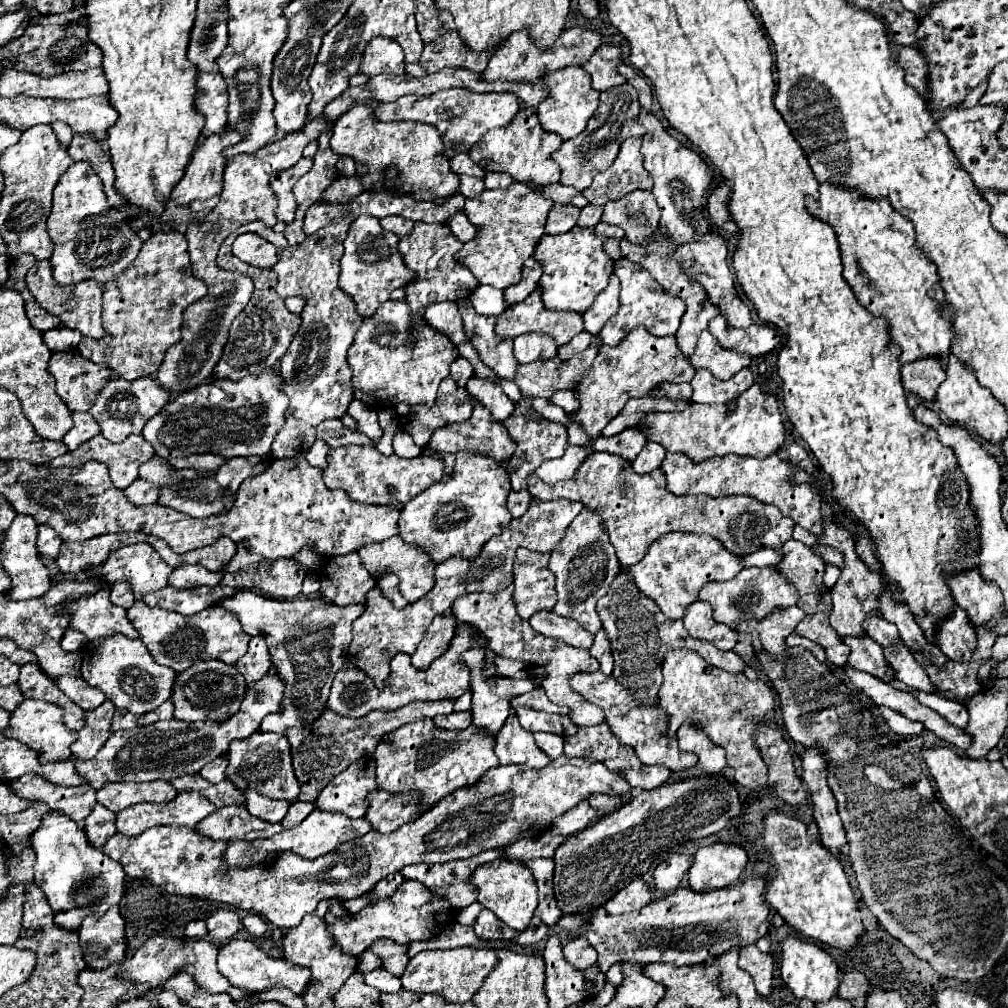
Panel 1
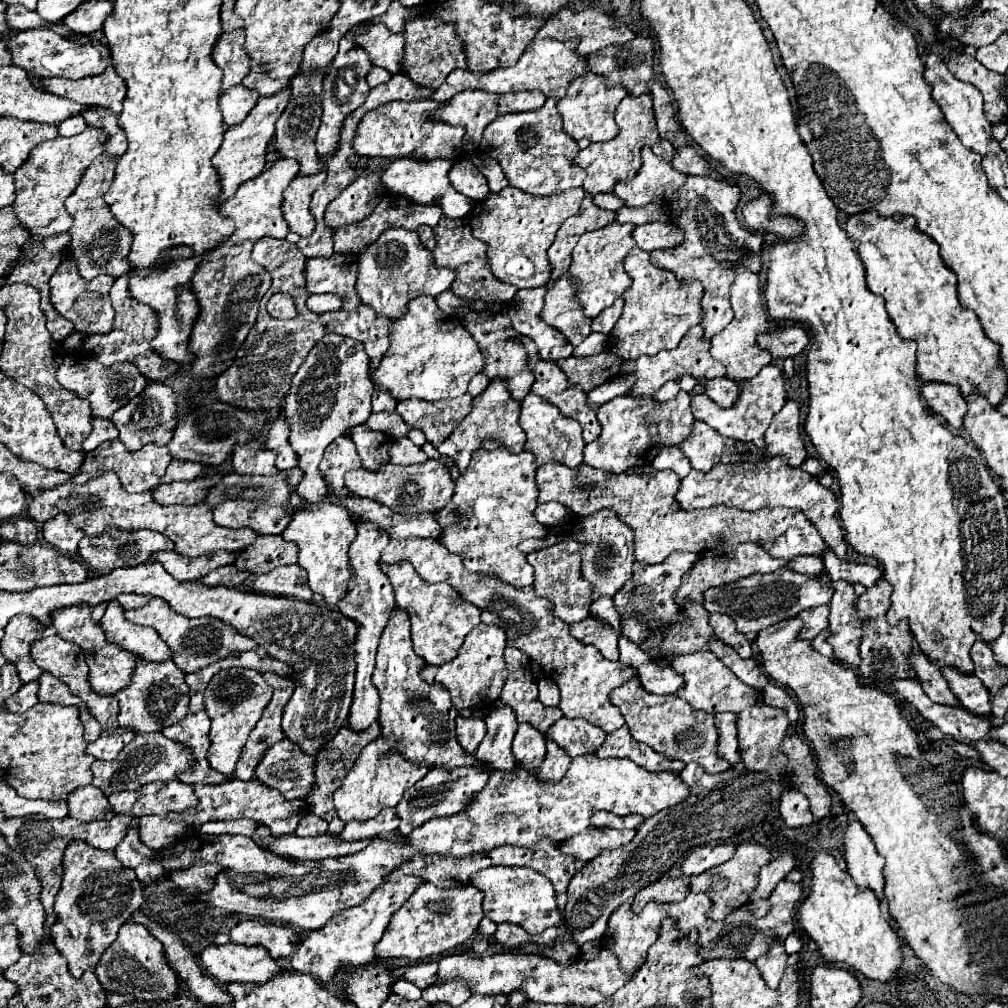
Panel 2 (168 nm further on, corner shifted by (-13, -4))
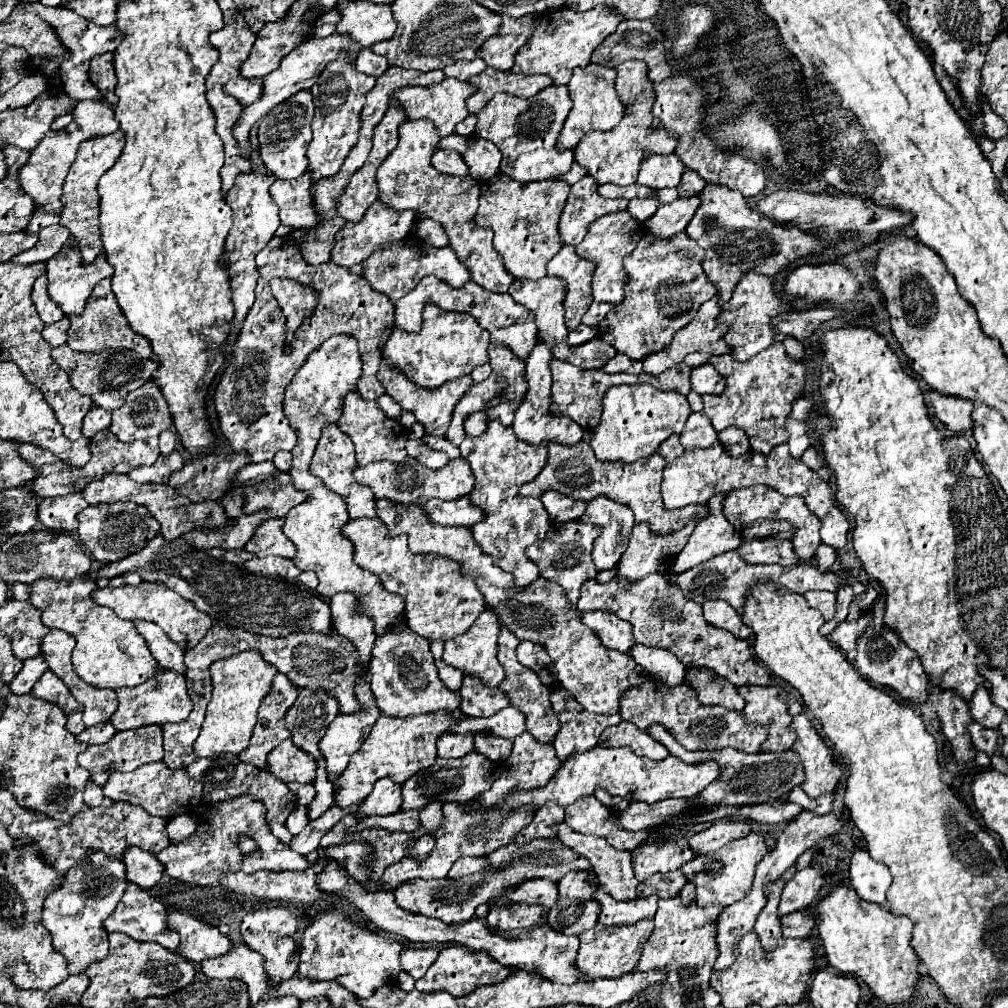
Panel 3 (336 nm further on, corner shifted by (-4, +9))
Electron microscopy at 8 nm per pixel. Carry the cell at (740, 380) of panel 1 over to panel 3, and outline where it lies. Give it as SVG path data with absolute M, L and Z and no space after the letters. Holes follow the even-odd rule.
M703 363L691 369L691 389L699 395L721 393L725 389L725 379L715 371L711 363Z

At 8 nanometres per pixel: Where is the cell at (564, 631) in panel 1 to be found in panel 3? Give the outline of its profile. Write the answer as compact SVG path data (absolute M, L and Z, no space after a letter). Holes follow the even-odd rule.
M583 611L579 613L579 619L583 625L595 631L603 647L607 649L617 649L621 653L627 653L629 647L635 645L633 635L629 633L629 623L621 621L617 615L609 611Z

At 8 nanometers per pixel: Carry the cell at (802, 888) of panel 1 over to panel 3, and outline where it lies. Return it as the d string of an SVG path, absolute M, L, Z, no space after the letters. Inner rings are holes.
M839 883L817 901L817 929L827 953L827 961L843 975L861 977L873 995L885 1003L905 1003L913 997L917 971L917 955L909 945L913 923L905 915L893 915L887 907L857 897L847 885Z

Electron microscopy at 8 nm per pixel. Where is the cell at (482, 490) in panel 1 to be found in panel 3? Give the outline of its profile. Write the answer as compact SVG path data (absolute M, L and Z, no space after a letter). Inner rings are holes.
M491 421L487 431L479 437L467 437L463 441L461 457L469 463L475 475L475 487L469 493L469 499L475 507L483 509L485 517L471 527L471 533L497 567L513 573L515 585L525 587L533 579L539 577L537 567L525 557L525 547L545 539L549 531L549 517L541 499L519 495L521 485L533 481L547 461L547 443L545 445L529 445L513 433L511 427L503 427L499 421Z

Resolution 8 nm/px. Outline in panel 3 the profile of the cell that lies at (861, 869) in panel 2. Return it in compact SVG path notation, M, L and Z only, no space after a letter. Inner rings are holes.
M859 847L853 851L849 877L851 877L853 889L861 899L873 901L873 903L885 903L885 891L891 885L891 873L885 867L885 863L873 861L867 849Z

